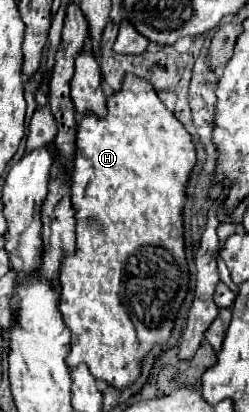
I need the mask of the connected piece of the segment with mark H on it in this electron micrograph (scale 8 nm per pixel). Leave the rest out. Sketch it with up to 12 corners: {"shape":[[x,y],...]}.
{"shape":[[143,78],[77,126],[67,366],[129,388],[189,292],[197,146]]}

